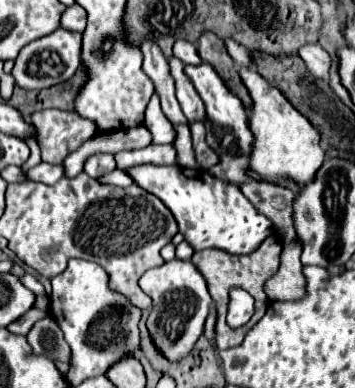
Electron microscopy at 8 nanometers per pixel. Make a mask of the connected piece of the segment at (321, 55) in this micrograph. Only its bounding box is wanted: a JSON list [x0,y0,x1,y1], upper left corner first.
[299,44,331,82]

